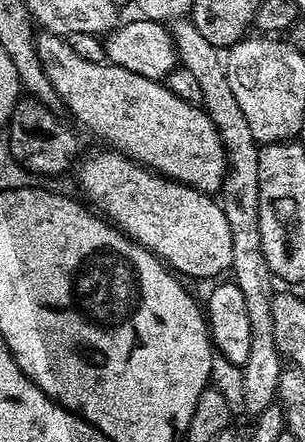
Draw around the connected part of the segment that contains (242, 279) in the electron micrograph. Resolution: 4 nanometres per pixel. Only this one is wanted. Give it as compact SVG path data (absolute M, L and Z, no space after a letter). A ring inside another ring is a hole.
M192 20L174 21L171 31L173 42L177 46L180 65L187 72L191 72L191 76L195 76L195 80L199 80L200 105L215 124L221 142L225 146L227 169L219 191L219 201L223 216L227 216L227 225L231 227L231 278L232 281L236 282L239 292L243 292L243 300L247 300L247 316L251 319L251 356L247 356L247 364L243 368L245 372L243 408L245 412L250 413L249 415L256 416L276 401L279 376L283 369L283 359L278 354L277 345L273 339L273 321L271 320L271 302L275 293L275 287L273 287L275 279L273 273L267 268L267 260L263 257L263 240L259 236L259 156L257 155L259 143L251 136L251 128L243 117L239 103L235 101L235 96L231 93L231 84L227 84L225 63L218 47L207 44L207 39L199 33L199 28L195 28Z

